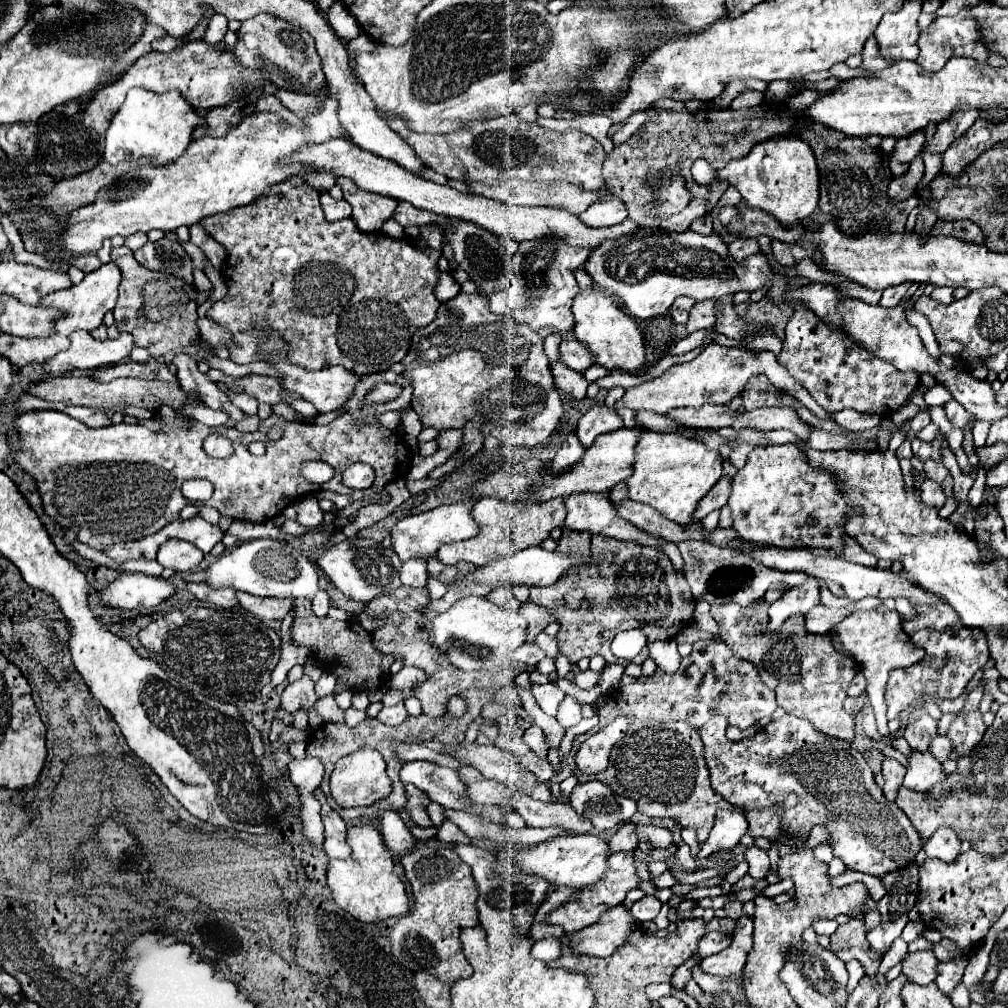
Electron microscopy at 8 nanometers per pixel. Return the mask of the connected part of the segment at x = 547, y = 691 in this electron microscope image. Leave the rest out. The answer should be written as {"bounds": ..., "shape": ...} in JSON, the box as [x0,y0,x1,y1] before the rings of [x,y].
{"bounds":[532,682,564,716],"shape":[[[552,682],[548,684],[532,684],[532,694],[538,702],[538,706],[544,710],[544,714],[548,716],[556,716],[558,714],[558,706],[564,700],[564,692],[558,690]]]}

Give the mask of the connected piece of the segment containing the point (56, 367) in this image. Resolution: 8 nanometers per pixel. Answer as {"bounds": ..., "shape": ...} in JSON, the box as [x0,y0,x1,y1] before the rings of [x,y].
{"bounds":[46,330,134,376],"shape":[[[82,330],[70,336],[72,344],[68,350],[58,352],[52,362],[46,362],[46,372],[52,376],[68,374],[72,370],[94,370],[126,360],[134,348],[134,338],[128,332],[120,332],[114,340],[94,340]]]}

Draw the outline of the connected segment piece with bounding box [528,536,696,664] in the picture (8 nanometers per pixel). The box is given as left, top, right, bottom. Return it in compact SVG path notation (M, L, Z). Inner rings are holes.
M598 536L596 548L606 554L606 562L602 562L602 566L594 566L590 570L582 568L578 574L562 578L550 590L532 588L528 598L536 604L544 600L542 604L560 624L560 630L556 634L558 648L570 662L576 664L584 656L590 658L594 654L600 654L610 664L616 662L614 654L610 652L610 642L618 632L640 628L646 632L648 642L656 642L674 638L692 622L696 602L690 594L688 582L684 574L672 568L670 558L662 550L650 550L648 546L638 546L634 542L614 542L614 538L602 540L602 536ZM580 574L588 574L592 578L582 580ZM575 588L583 589L586 596L578 608L566 608L562 596Z

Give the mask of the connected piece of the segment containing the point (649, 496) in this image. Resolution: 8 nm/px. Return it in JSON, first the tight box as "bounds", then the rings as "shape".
{"bounds":[628,432,724,526],"shape":[[[644,432],[636,446],[634,474],[628,484],[630,498],[658,510],[662,516],[678,522],[680,526],[694,524],[694,510],[710,488],[724,476],[722,456],[716,450],[706,450],[698,440],[688,440],[670,432]]]}

